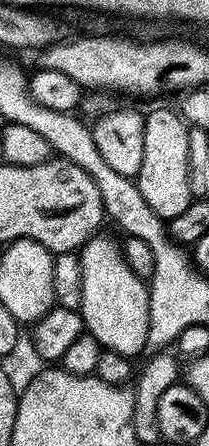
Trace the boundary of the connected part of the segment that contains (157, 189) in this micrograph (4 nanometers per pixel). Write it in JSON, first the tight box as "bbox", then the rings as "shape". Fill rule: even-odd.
{"bbox":[137,108,192,222],"shape":[[[155,108],[143,117],[145,126],[145,151],[141,153],[141,170],[137,183],[141,198],[149,202],[149,210],[170,222],[177,218],[192,202],[189,190],[189,125],[178,111]]]}

